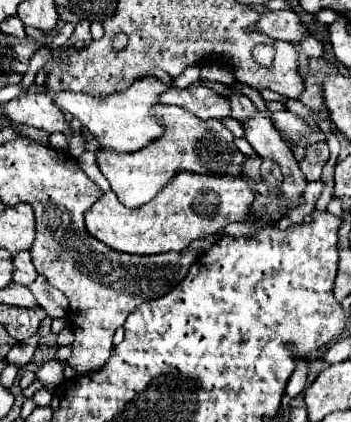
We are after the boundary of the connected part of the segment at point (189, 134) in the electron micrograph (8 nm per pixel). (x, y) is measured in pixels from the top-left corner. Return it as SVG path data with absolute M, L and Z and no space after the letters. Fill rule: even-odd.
M153 105L155 119L163 125L163 137L151 141L151 145L135 153L115 153L113 149L97 151L97 165L107 177L111 189L117 193L119 201L127 207L141 207L151 201L159 189L171 179L179 169L195 173L215 173L215 175L241 175L243 153L233 145L233 133L223 127L219 119L203 121L183 107L175 105Z

